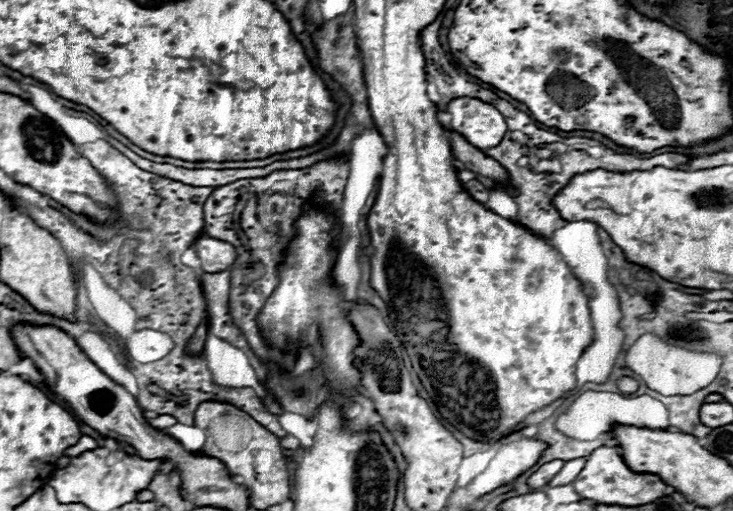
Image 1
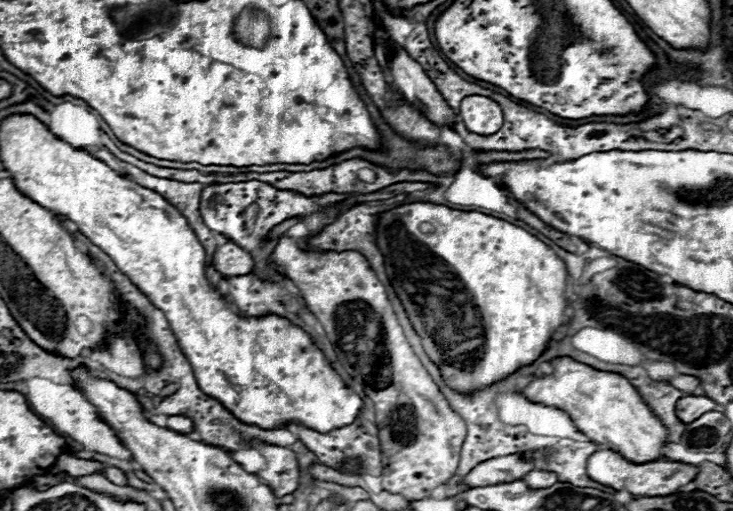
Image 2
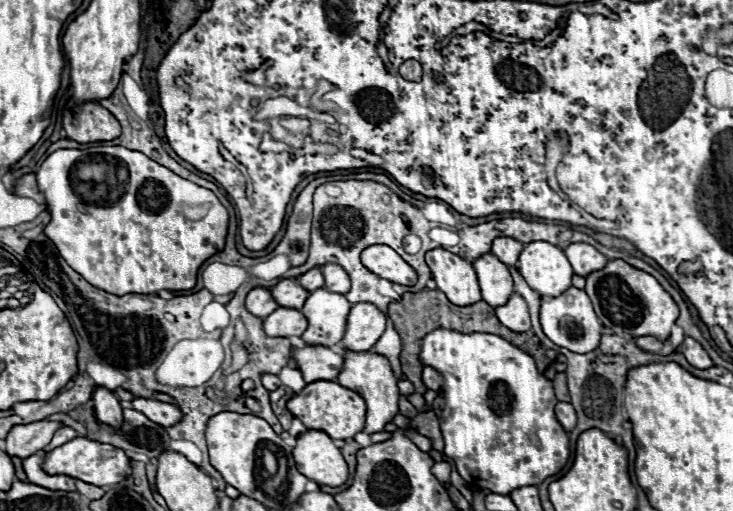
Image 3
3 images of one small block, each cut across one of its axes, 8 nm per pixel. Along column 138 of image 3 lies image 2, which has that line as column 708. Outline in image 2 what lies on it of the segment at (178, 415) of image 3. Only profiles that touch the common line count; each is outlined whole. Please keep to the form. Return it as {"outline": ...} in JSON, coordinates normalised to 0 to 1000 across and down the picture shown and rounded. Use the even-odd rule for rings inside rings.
{"outline":[[[933,775],[922,791],[922,810],[933,830],[941,830],[952,822],[960,806],[969,806],[977,798],[977,787],[966,775]]]}

